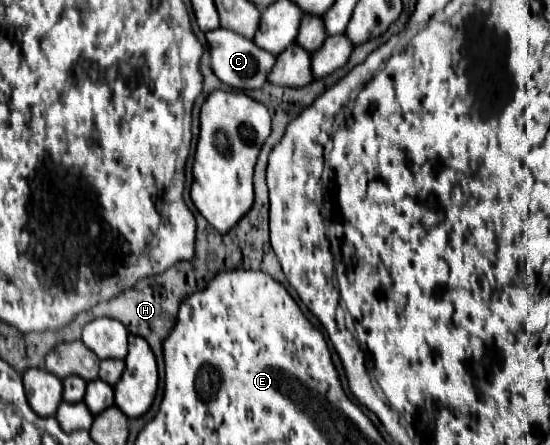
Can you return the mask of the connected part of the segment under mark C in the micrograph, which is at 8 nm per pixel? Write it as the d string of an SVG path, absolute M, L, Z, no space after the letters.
M225 28L211 30L205 34L205 38L209 44L209 54L211 54L211 70L223 84L237 88L237 90L261 88L265 84L265 76L269 68L273 68L275 56L257 48L253 40L245 40L243 36L237 36L235 32L229 32Z

